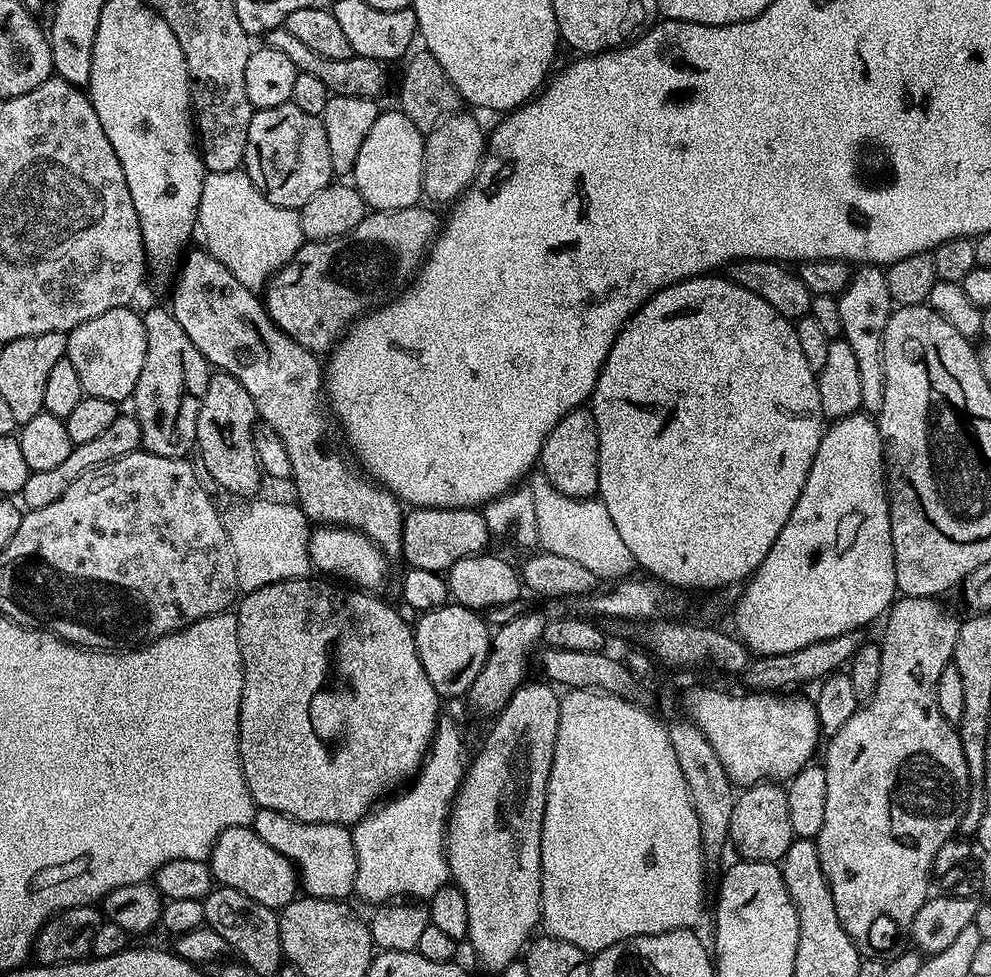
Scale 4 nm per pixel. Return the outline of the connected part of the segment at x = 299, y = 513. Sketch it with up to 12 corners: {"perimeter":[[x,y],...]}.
{"perimeter":[[256,500],[224,510],[236,585],[312,570],[309,515]]}

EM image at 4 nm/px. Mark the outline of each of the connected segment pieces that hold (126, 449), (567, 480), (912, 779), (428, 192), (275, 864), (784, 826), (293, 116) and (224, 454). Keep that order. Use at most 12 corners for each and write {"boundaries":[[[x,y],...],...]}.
{"boundaries":[[[133,415],[75,445],[51,470],[29,472],[18,493],[31,510],[58,502],[82,474],[141,447]],[[564,415],[544,439],[543,475],[575,500],[600,491],[596,419]],[[889,607],[827,741],[814,843],[840,926],[891,953],[969,791],[936,683],[957,621]],[[467,110],[424,137],[423,195],[455,201],[486,132]],[[251,827],[212,847],[213,877],[283,909],[298,892],[293,861]],[[776,782],[735,797],[727,839],[740,860],[783,861],[794,839]],[[253,111],[242,168],[297,210],[334,180],[323,119]],[[213,371],[198,410],[205,470],[232,492],[261,471],[256,407],[242,382]]]}

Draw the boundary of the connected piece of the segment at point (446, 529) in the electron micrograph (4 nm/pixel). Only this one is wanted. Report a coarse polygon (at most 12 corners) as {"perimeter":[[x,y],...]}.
{"perimeter":[[468,508],[405,515],[402,556],[446,574],[485,551],[483,515]]}

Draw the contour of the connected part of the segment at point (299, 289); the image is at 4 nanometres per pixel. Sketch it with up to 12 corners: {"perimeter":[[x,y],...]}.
{"perimeter":[[425,206],[372,210],[308,242],[267,285],[266,315],[327,353],[365,311],[384,256],[419,265]]}

